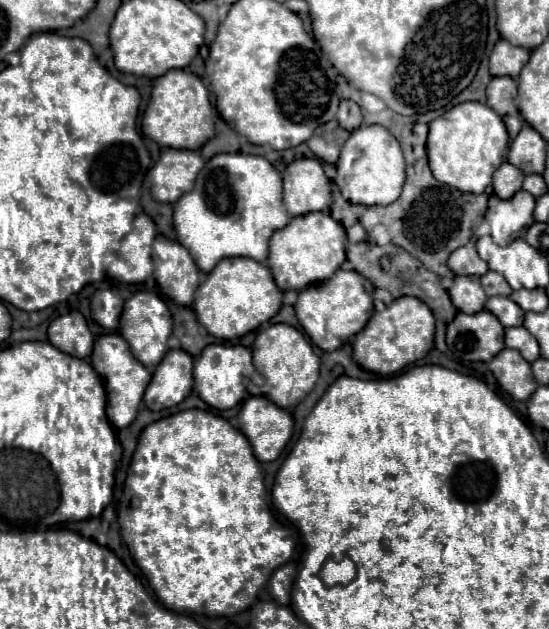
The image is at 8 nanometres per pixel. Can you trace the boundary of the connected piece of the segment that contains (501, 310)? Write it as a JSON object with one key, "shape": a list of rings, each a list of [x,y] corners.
{"shape":[[[488,297],[486,309],[494,313],[504,327],[516,327],[524,323],[524,311],[510,297]]]}

